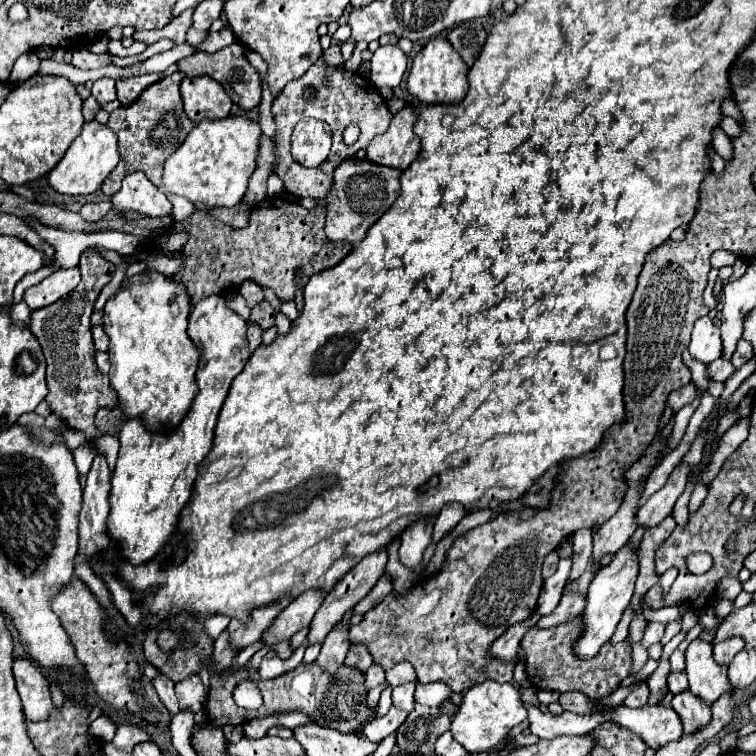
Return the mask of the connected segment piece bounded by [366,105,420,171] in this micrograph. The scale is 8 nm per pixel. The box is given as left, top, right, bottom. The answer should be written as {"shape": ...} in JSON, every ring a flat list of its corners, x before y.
{"shape":[[408,105,394,115,386,133,376,135,366,147,366,159,376,165,388,165,396,169,408,169,408,165,420,153,420,139,412,133,414,107]]}

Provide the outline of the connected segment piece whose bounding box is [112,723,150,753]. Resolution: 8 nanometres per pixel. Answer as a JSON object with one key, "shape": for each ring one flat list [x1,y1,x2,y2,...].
{"shape":[[122,723,122,725,118,727,118,733,116,733,116,737,114,737,112,743,114,743,118,749,122,749,122,751,132,753,134,745,138,745,138,743,142,743,142,741,150,741,150,735,148,735,146,731,142,731,142,729,136,727,136,725]]}

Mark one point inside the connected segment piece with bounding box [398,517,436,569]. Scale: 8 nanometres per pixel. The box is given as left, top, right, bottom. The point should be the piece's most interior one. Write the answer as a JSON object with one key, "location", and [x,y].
{"location":[414,540]}

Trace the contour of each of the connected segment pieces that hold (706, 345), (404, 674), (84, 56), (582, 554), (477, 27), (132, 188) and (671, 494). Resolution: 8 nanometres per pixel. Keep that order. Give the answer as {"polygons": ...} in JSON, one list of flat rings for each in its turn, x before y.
{"polygons":[[[700,317,694,323,694,331,690,339,690,355,706,365,722,355,720,329,712,323,710,317]],[[396,663,392,669,386,671,386,681,396,687,396,685,402,685,402,683,408,683,408,681,414,681,416,679,416,673,412,669,410,663]],[[76,49,74,51,74,57,72,57,72,65,74,67,78,67,78,69,100,69,100,67,106,67,106,65,110,65,108,61,110,61,110,53,102,53,102,55,94,55,94,53,90,53,88,49]],[[580,529,572,535,572,547,574,547,574,553,572,553,572,571,570,571,570,577,568,581,576,581,584,571,586,571,586,565,588,565,588,559,592,555,592,531,590,529]],[[470,21,470,23,462,23,462,25,454,27,448,35,448,41,462,55,466,65,472,67,484,41,486,41,486,37,488,35,484,31,484,25,480,21]],[[140,171,124,177,122,189,112,197,112,203,120,211,138,211,150,217,164,217,172,213,172,203,166,195]],[[686,463,676,465,676,469,668,477,668,483,660,491,656,491,640,507,640,511,638,511,638,525,646,525,646,529,652,529,658,523,662,523,668,515,672,515,674,503,682,495,690,471,692,471,692,465,686,465]]]}

